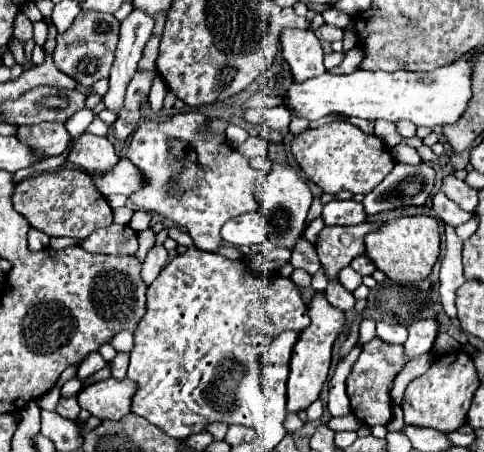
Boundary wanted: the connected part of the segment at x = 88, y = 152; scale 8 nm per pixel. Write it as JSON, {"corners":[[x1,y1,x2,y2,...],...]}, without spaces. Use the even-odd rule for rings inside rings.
{"corners":[[83,132,79,138,71,142,67,160,85,168,89,174,101,174,107,172,111,166,115,166,119,158,115,154,113,144,105,136]]}

